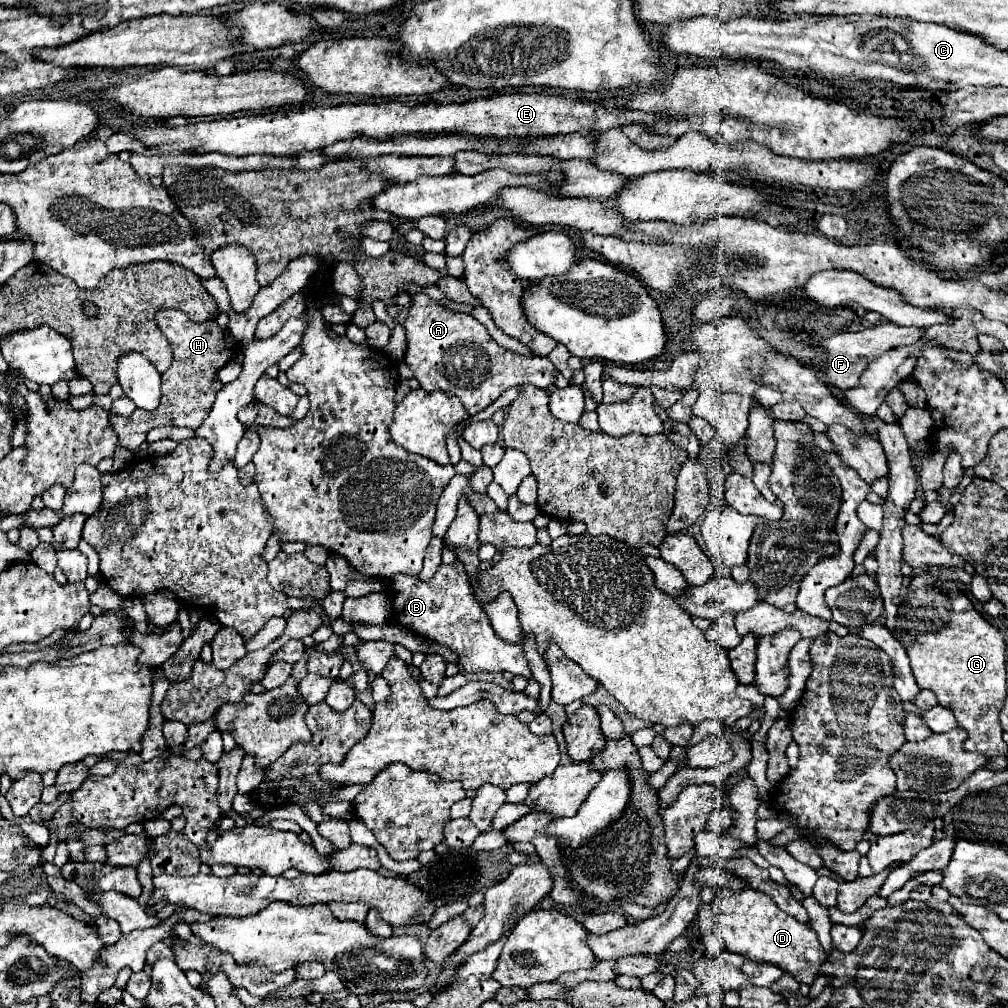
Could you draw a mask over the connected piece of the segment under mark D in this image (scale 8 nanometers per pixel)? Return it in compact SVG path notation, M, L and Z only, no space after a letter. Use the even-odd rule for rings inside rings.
M719 888L714 906L718 914L714 932L722 936L730 952L742 954L750 960L776 964L802 984L812 984L818 968L828 960L824 948L818 942L818 934L808 924L802 924L794 916L788 916L784 910L780 910L776 902L764 892L754 888L744 888L738 892Z

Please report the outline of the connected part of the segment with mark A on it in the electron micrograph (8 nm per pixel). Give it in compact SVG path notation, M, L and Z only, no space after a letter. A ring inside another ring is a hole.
M422 292L412 296L404 328L404 360L420 382L420 388L426 392L442 390L448 396L458 396L470 416L494 404L512 386L530 382L538 388L550 388L554 384L552 376L558 372L548 358L526 358L498 346L474 316L450 310Z

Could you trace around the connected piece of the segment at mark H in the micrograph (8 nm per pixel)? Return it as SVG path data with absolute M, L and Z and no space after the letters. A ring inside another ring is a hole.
M161 309L156 312L156 324L160 332L166 336L172 348L172 364L162 374L162 400L154 412L134 410L130 418L120 418L116 414L110 416L110 424L120 438L120 446L128 450L136 450L138 442L144 442L144 434L158 426L186 426L198 428L202 424L210 404L214 402L214 392L222 388L220 382L214 380L216 370L226 366L240 350L234 348L234 340L224 328L218 328L216 320L210 322L194 322L186 314L174 309Z

